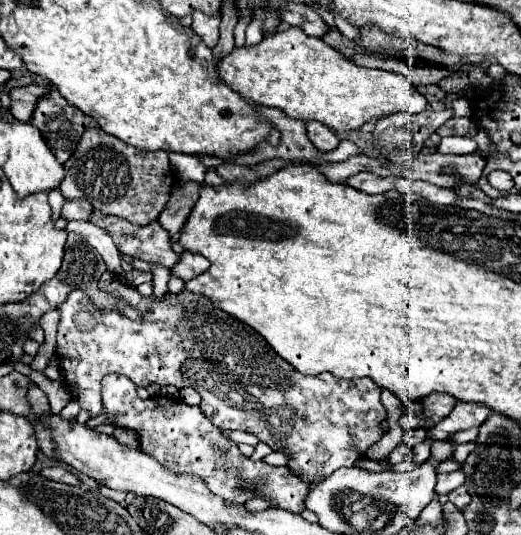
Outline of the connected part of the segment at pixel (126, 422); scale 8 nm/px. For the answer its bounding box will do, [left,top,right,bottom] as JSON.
[86,374,310,514]

